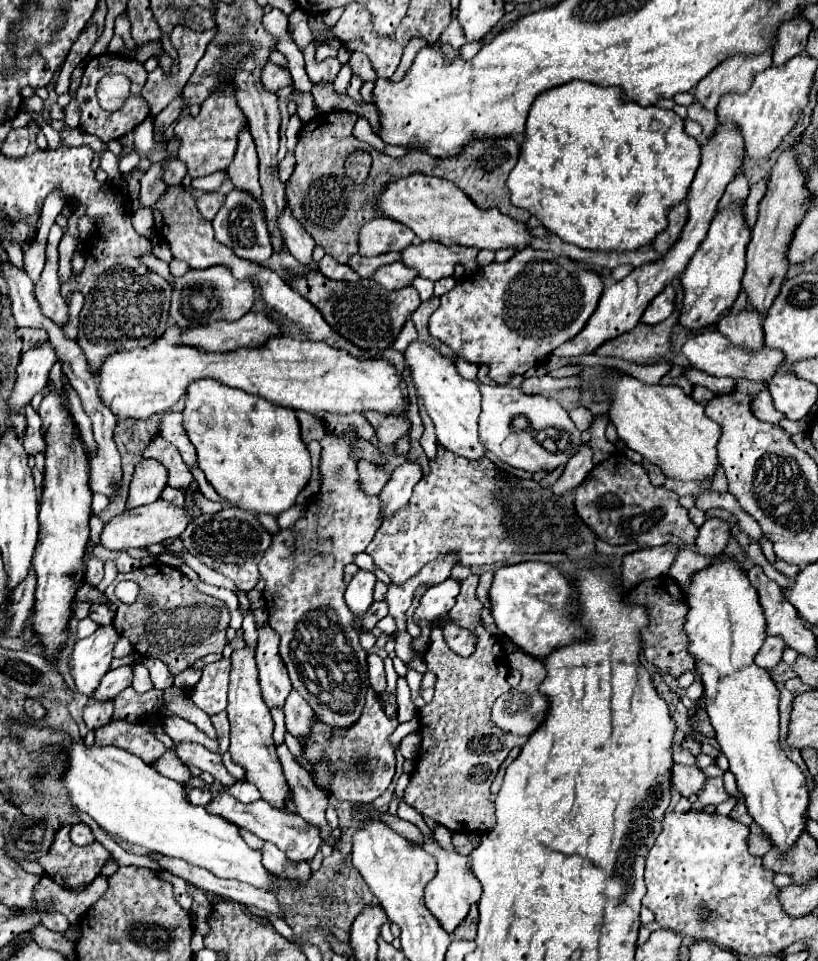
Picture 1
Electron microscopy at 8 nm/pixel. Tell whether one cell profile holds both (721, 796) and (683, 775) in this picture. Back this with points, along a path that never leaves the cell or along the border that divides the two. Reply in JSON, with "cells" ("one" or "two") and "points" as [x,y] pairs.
{"cells":"two","points":[[697,795],[697,792],[701,790],[703,784],[705,784],[705,780],[707,780],[708,777]]}

